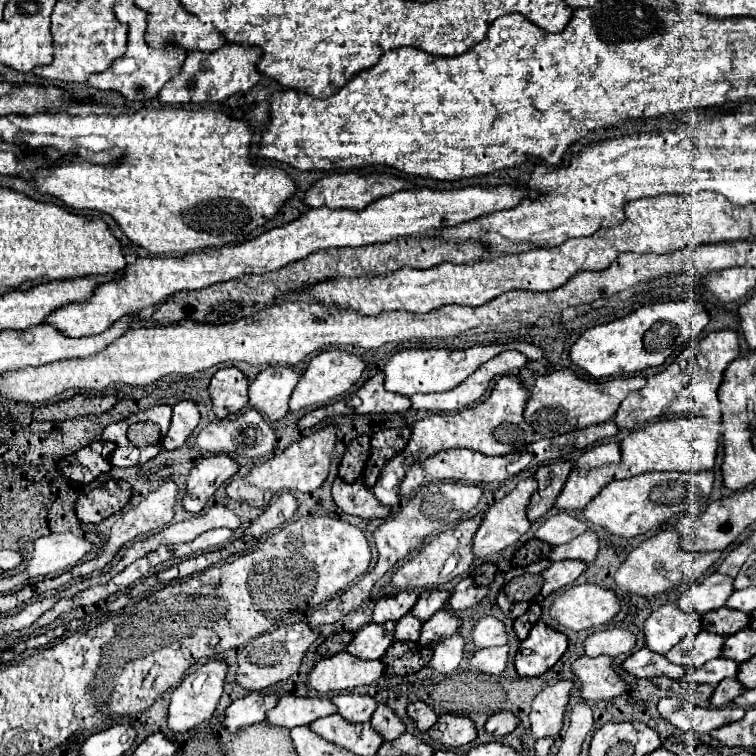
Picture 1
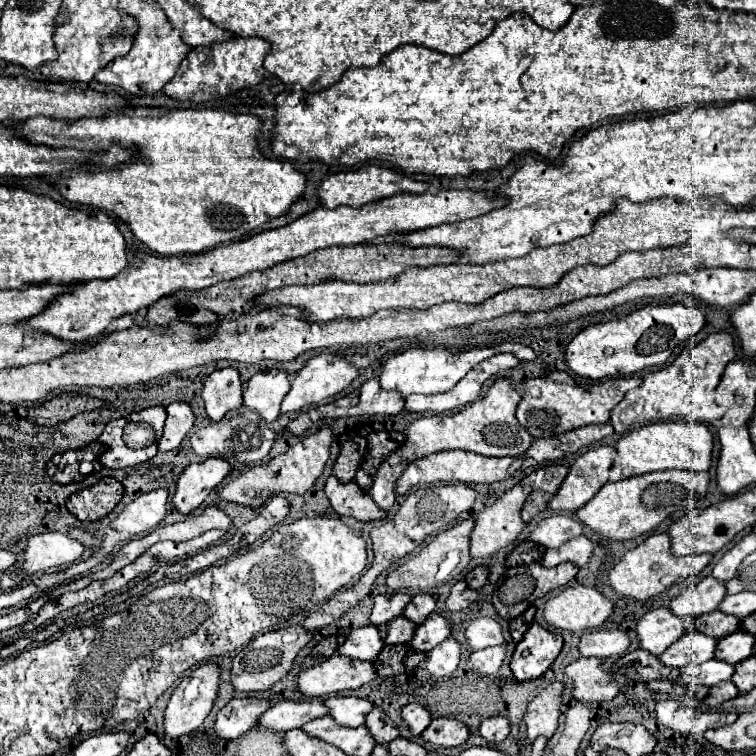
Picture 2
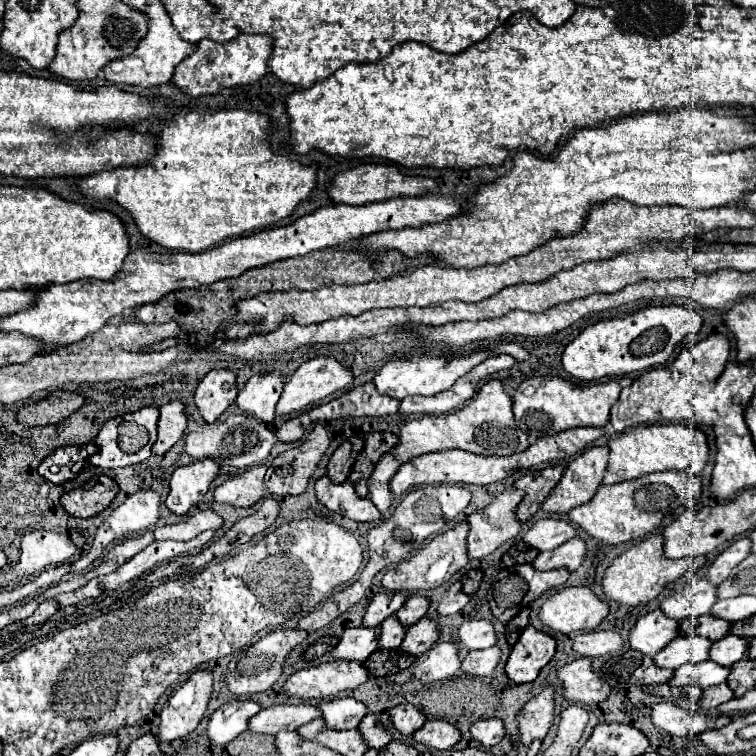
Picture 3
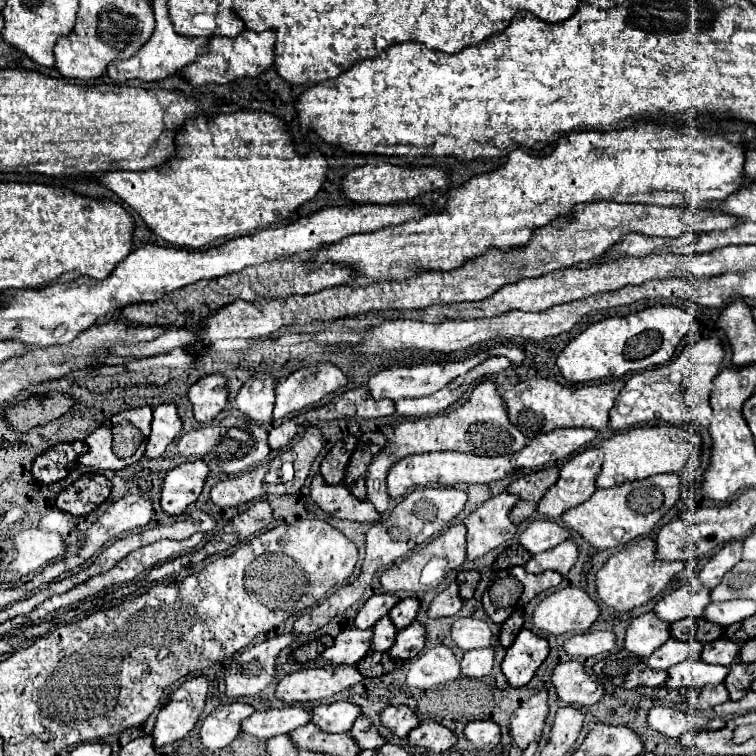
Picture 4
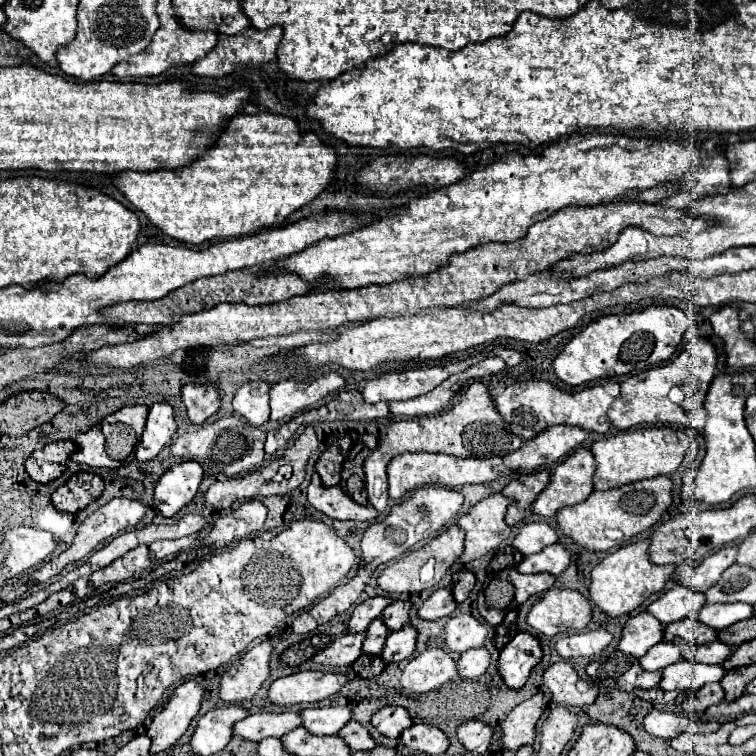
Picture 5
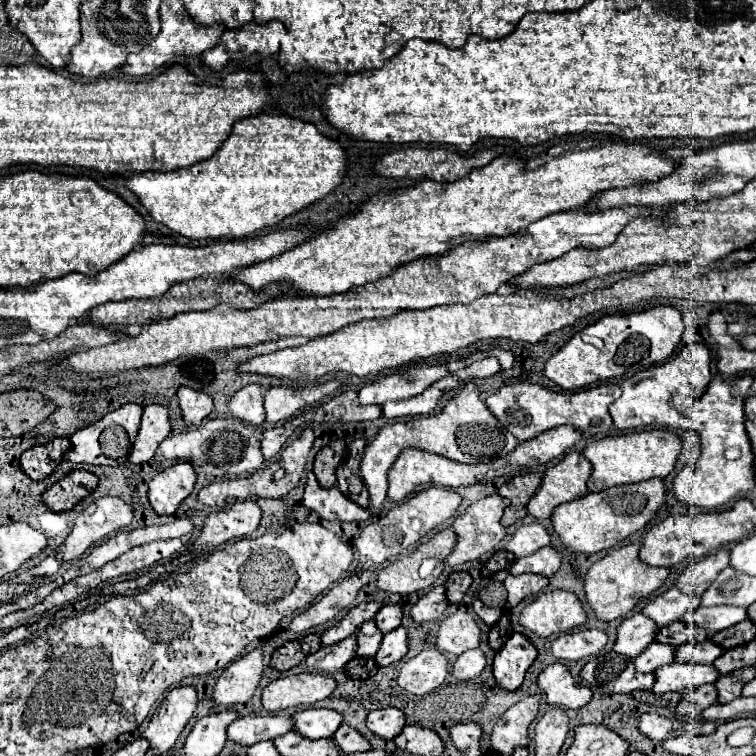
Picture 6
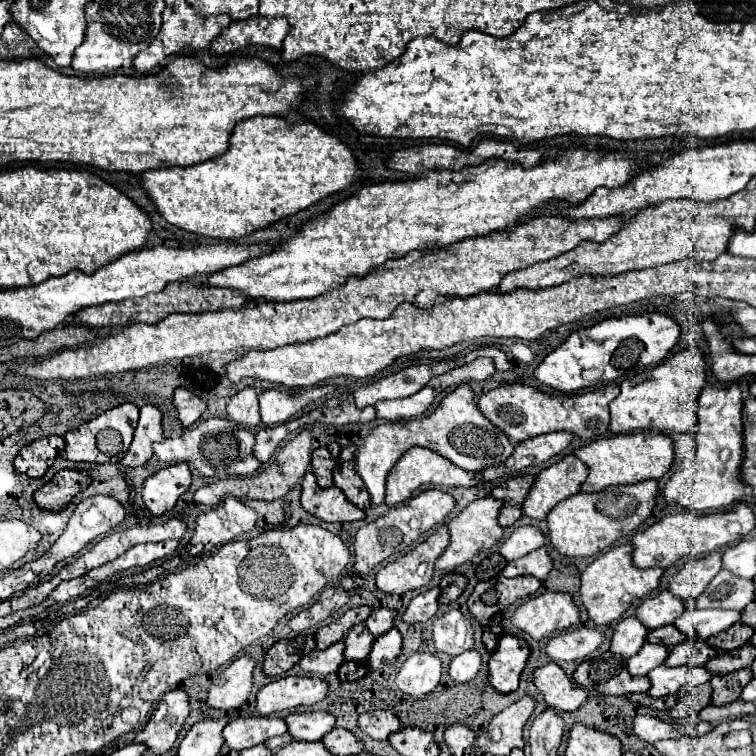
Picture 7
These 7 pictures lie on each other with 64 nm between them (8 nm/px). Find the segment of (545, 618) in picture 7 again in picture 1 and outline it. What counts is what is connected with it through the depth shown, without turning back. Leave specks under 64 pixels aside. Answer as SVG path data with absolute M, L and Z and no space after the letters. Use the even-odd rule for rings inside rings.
M578 584L564 590L552 604L550 616L570 630L586 630L610 622L620 612L618 596L596 584Z

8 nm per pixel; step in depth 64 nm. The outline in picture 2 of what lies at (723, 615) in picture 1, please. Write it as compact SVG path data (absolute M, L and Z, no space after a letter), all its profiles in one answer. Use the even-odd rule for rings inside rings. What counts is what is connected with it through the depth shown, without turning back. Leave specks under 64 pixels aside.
M708 612L704 616L698 616L694 620L694 630L700 630L702 634L714 636L714 638L724 638L730 636L740 628L740 618L738 616L726 616L724 612Z

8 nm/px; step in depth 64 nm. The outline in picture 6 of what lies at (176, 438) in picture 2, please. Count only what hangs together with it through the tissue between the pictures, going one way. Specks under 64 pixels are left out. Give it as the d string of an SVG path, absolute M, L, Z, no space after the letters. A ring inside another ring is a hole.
M160 404L146 406L140 432L128 454L128 462L132 462L132 464L148 462L156 454L156 448L160 446L160 442L164 438L168 438L170 430L172 430L172 426L170 426L168 408L164 408Z

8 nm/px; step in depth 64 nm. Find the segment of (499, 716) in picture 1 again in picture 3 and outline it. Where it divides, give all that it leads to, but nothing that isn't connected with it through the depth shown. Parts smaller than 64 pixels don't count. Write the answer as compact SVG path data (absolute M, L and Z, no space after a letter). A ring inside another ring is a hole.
M488 718L488 720L478 720L476 724L472 724L470 728L472 736L484 746L484 748L490 748L494 744L498 744L504 734L506 734L506 728L504 728L504 722L498 720L498 718Z

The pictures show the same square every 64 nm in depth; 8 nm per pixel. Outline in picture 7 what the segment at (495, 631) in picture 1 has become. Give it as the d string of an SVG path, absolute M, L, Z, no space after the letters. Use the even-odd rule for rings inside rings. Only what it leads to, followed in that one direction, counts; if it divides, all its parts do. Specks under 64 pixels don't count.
M450 610L434 620L434 646L438 652L458 656L472 648L472 622L460 612Z

